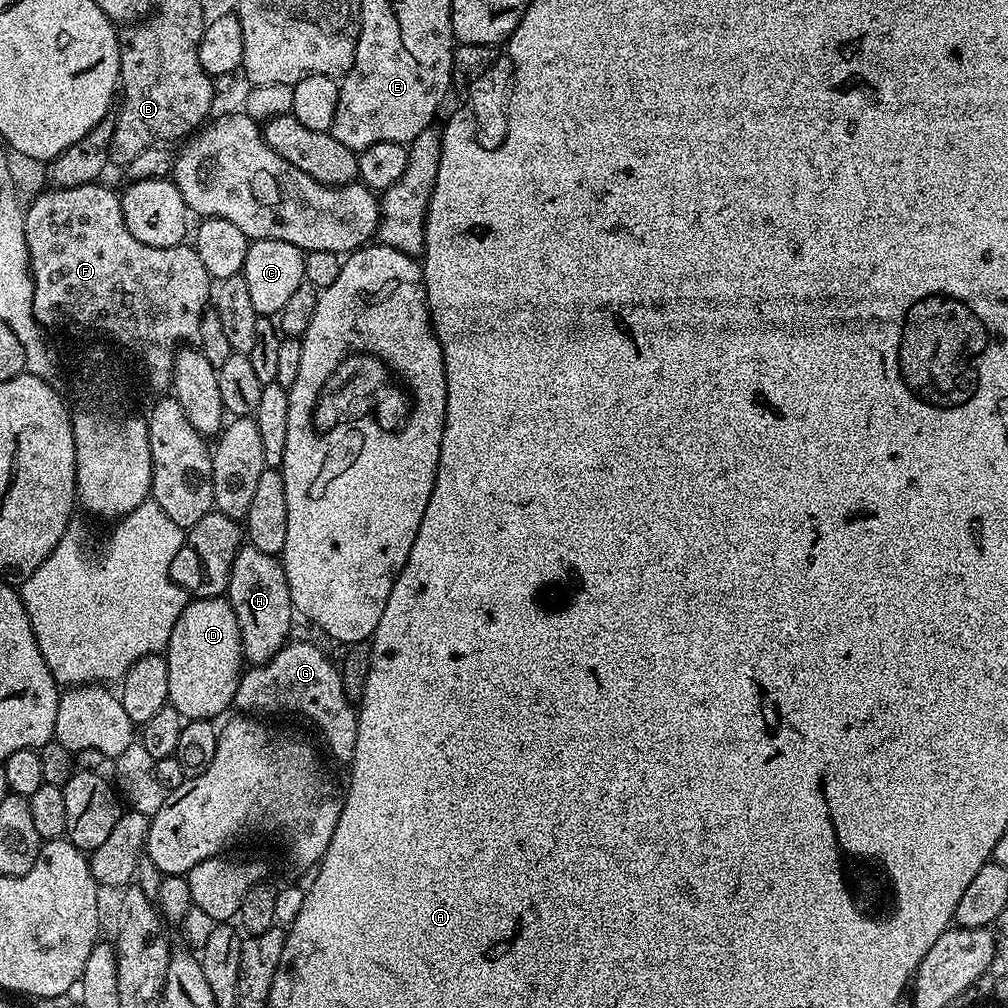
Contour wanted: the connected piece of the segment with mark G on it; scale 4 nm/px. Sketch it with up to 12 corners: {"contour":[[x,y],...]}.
{"contour":[[289,639],[241,675],[235,707],[297,712],[351,761],[357,705],[334,660]]}

